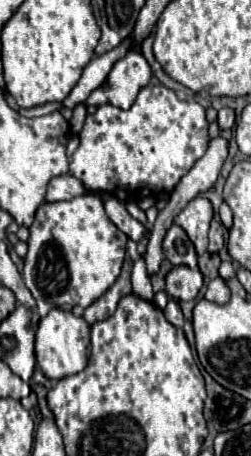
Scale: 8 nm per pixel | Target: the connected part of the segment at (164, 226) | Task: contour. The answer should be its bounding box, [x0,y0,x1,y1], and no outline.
[145,135,229,277]

